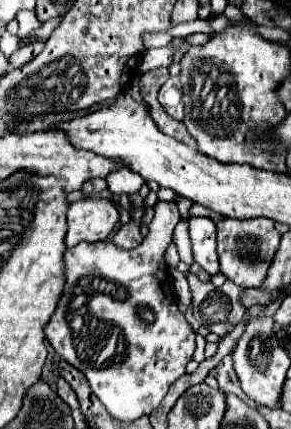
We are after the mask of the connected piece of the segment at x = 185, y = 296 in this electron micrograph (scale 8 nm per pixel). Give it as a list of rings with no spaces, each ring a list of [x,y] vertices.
[[[177,269],[171,271],[173,275],[173,287],[175,287],[175,295],[177,295],[177,303],[179,303],[179,311],[185,315],[187,307],[191,305],[191,289],[189,289],[189,283],[185,279],[183,273],[179,273]]]

